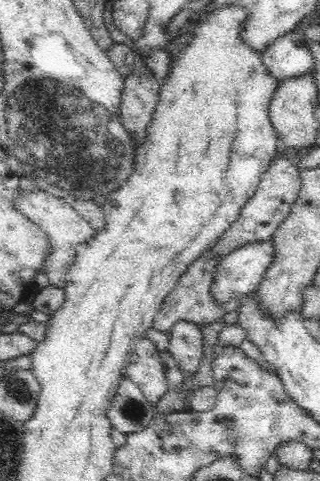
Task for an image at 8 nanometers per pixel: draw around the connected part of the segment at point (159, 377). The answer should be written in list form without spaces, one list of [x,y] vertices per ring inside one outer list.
[[[149,338],[135,341],[125,376],[137,384],[145,399],[153,406],[168,390],[160,353]]]

